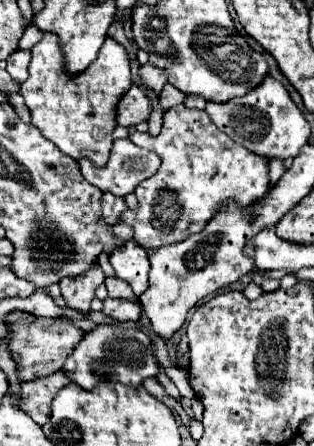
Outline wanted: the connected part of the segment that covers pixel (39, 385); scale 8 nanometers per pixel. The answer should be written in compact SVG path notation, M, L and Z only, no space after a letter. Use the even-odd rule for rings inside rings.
M53 372L43 378L35 378L31 382L21 384L21 404L19 408L27 412L39 426L45 426L49 422L49 408L55 394L65 388L69 380L63 378L61 372Z

